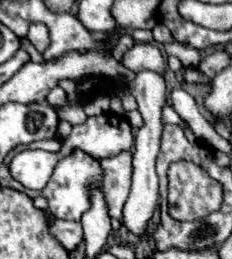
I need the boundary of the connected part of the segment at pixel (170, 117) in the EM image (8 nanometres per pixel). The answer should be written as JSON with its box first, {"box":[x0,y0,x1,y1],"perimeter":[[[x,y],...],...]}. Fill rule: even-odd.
{"box":[161,104,187,128],"perimeter":[[[165,104],[163,112],[161,112],[161,122],[163,122],[163,124],[177,124],[177,126],[181,126],[181,128],[187,126],[187,124],[179,118],[179,114],[175,112],[175,108],[169,106],[169,104]]]}

